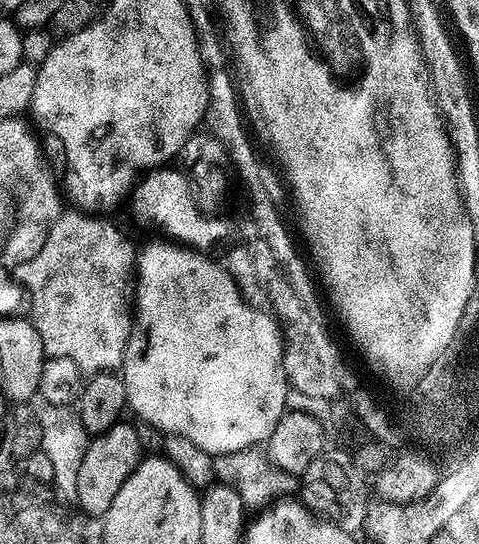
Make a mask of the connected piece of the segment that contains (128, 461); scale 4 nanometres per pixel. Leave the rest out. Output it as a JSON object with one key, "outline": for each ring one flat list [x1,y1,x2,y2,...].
{"outline":[[120,421,111,426,105,433,94,436,88,442,82,458,81,469,77,471,77,495,74,502,78,510,85,515,101,517,113,505,113,499,121,490,121,485,129,481,131,474,139,468,144,454,141,441,137,441,134,426,127,421]]}

